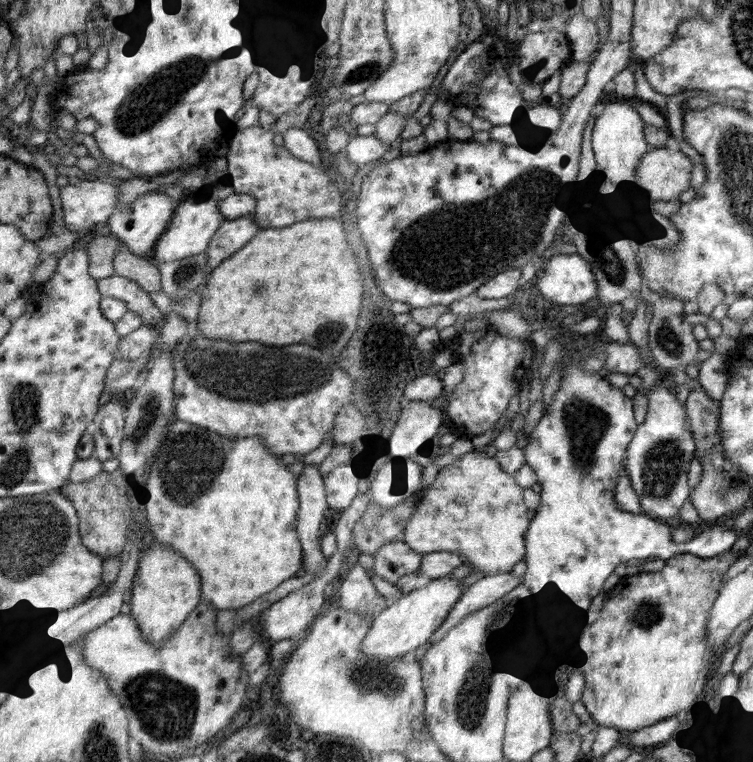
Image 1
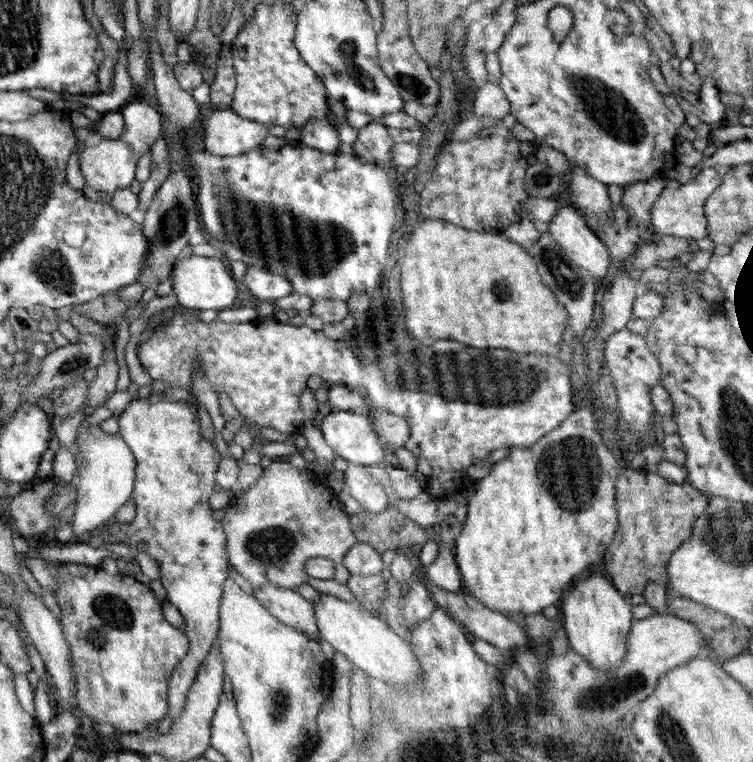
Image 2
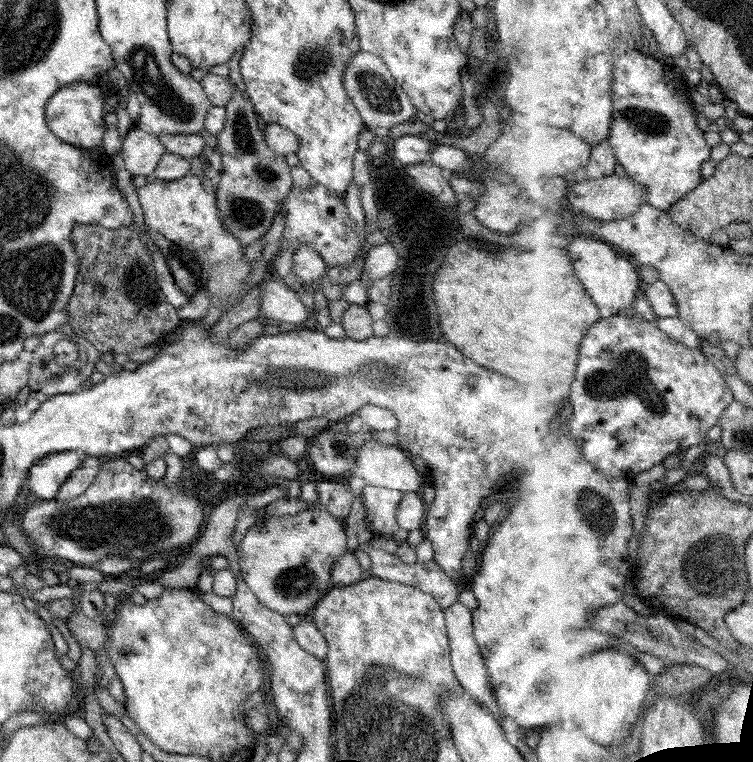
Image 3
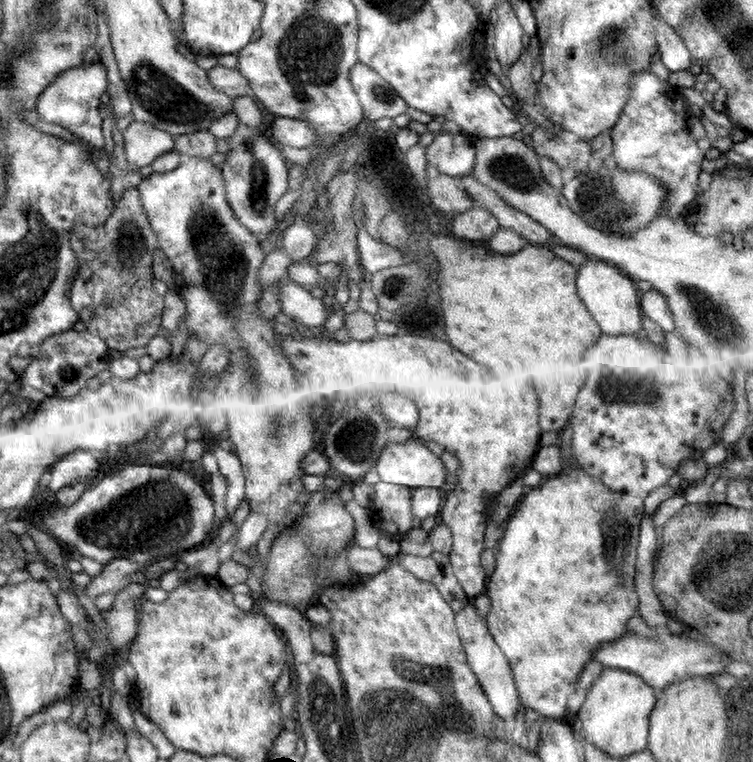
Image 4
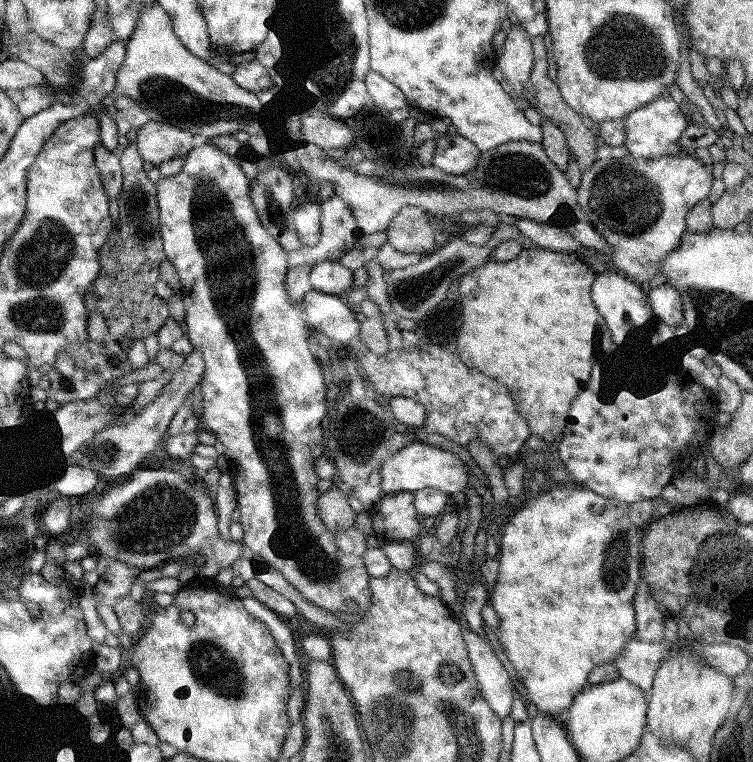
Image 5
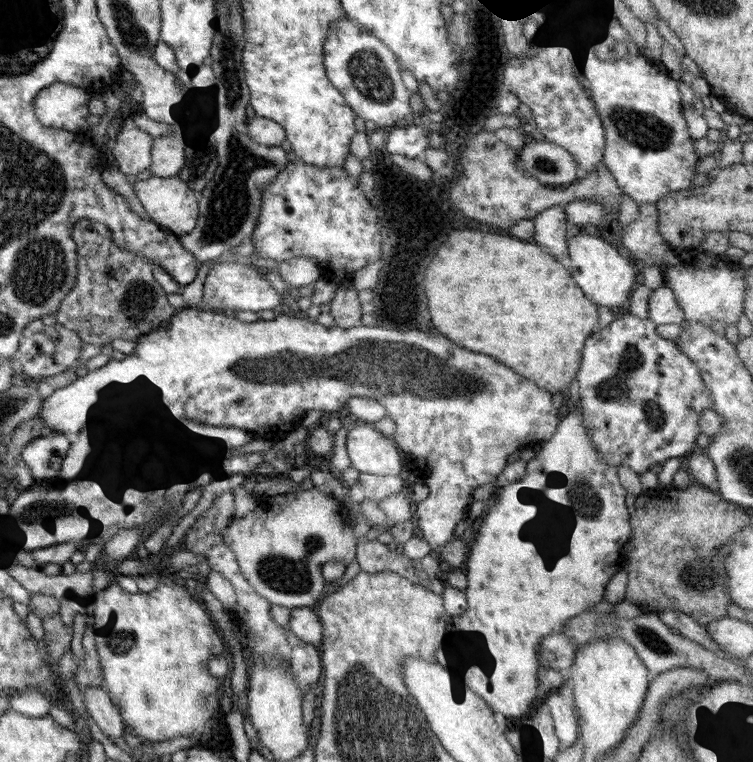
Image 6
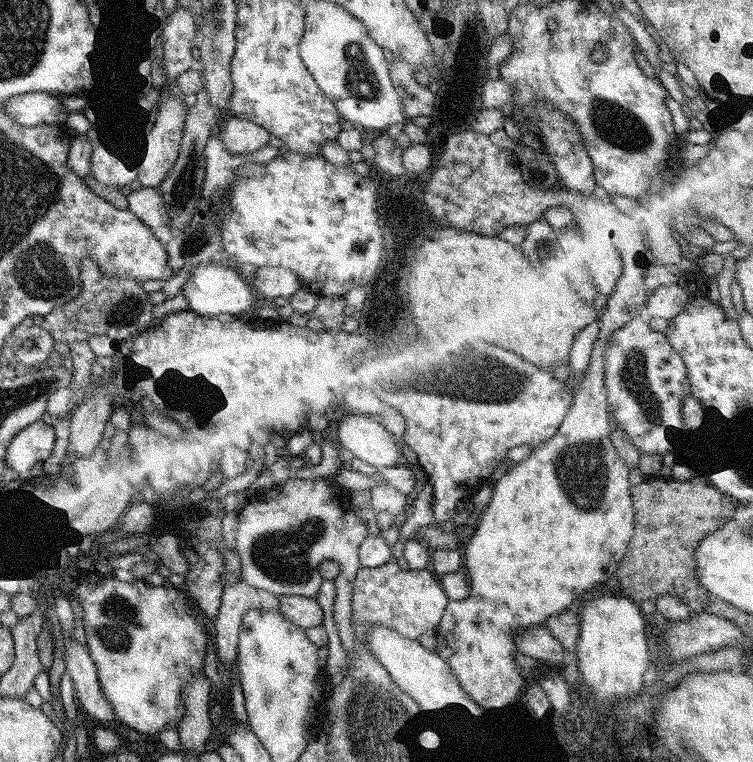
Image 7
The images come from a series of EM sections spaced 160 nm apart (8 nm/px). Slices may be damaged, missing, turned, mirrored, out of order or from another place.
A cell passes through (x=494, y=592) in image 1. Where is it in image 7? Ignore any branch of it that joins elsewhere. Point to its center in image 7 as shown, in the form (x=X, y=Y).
(x=304, y=612)

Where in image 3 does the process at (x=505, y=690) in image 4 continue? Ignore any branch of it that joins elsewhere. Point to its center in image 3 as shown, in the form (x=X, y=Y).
(x=469, y=667)

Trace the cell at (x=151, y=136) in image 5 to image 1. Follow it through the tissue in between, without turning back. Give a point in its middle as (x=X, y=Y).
(x=664, y=175)

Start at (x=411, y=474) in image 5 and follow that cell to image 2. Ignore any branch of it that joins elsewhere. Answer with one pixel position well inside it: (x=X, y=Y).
(x=348, y=433)

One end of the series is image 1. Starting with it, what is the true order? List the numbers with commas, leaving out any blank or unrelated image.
1, 2, 7, 6, 3, 4, 5

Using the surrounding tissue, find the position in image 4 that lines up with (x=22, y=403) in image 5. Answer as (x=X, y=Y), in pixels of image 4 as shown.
(x=16, y=404)

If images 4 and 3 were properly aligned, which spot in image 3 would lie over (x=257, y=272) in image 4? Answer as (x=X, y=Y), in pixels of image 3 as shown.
(x=265, y=279)

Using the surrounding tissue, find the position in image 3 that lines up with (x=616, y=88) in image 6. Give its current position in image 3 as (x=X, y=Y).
(x=615, y=80)

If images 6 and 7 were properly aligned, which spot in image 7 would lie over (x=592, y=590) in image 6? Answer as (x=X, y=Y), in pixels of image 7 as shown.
(x=598, y=587)

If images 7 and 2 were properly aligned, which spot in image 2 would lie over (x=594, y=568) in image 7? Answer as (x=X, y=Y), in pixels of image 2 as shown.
(x=588, y=571)

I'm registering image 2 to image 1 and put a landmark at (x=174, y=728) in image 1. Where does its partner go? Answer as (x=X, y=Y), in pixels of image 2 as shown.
(x=578, y=728)

